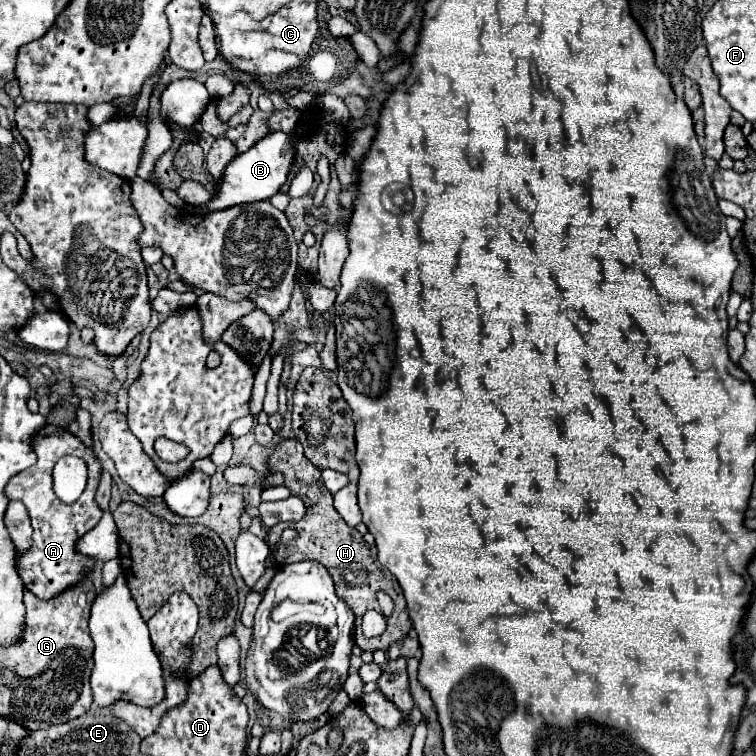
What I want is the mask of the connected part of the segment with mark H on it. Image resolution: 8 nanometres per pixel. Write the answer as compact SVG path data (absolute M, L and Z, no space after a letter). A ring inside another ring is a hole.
M296 439L278 441L278 445L272 449L272 453L268 457L268 471L270 473L282 473L284 475L284 487L290 489L290 495L296 495L306 505L306 515L300 521L278 523L268 531L268 543L272 543L272 545L280 543L280 535L286 527L290 527L298 533L298 537L294 541L290 541L286 545L278 545L278 551L274 555L276 563L286 565L286 563L296 563L296 561L310 559L310 561L322 563L328 569L328 573L332 575L332 579L336 583L338 597L342 597L350 605L350 609L356 617L354 641L362 651L376 651L376 649L386 651L390 647L390 643L404 639L412 625L410 625L408 613L404 613L406 603L404 603L404 595L400 593L398 581L388 571L384 571L384 567L378 561L374 561L376 559L376 549L366 545L362 535L354 527L348 527L344 523L344 519L338 515L338 511L332 505L332 495L328 493L328 489L322 483L320 469L316 469L310 461L306 461L306 457L302 453L302 445ZM378 591L384 591L394 599L394 611L386 621L386 631L378 637L366 639L362 635L360 621L362 621L362 615L368 609L378 611L378 599L376 599Z

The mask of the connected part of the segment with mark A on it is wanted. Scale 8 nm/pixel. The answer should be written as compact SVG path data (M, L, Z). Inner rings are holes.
M44 425L44 429L40 429L36 435L39 436L32 439L34 442L31 442L31 445L38 455L38 461L36 461L36 465L28 467L26 471L22 471L10 479L10 483L6 487L6 495L12 501L14 499L22 501L30 513L30 521L32 521L32 529L34 529L32 545L24 555L18 557L18 573L24 581L24 587L44 601L44 599L52 599L52 597L60 595L64 589L80 583L94 569L94 565L90 565L90 559L76 551L76 543L84 533L94 529L102 517L102 509L94 501L98 481L100 481L100 461L94 457L90 447L86 447L76 435L72 435L70 431L66 431L62 427ZM64 455L76 455L88 467L86 488L82 497L72 505L62 503L52 489L52 467Z

